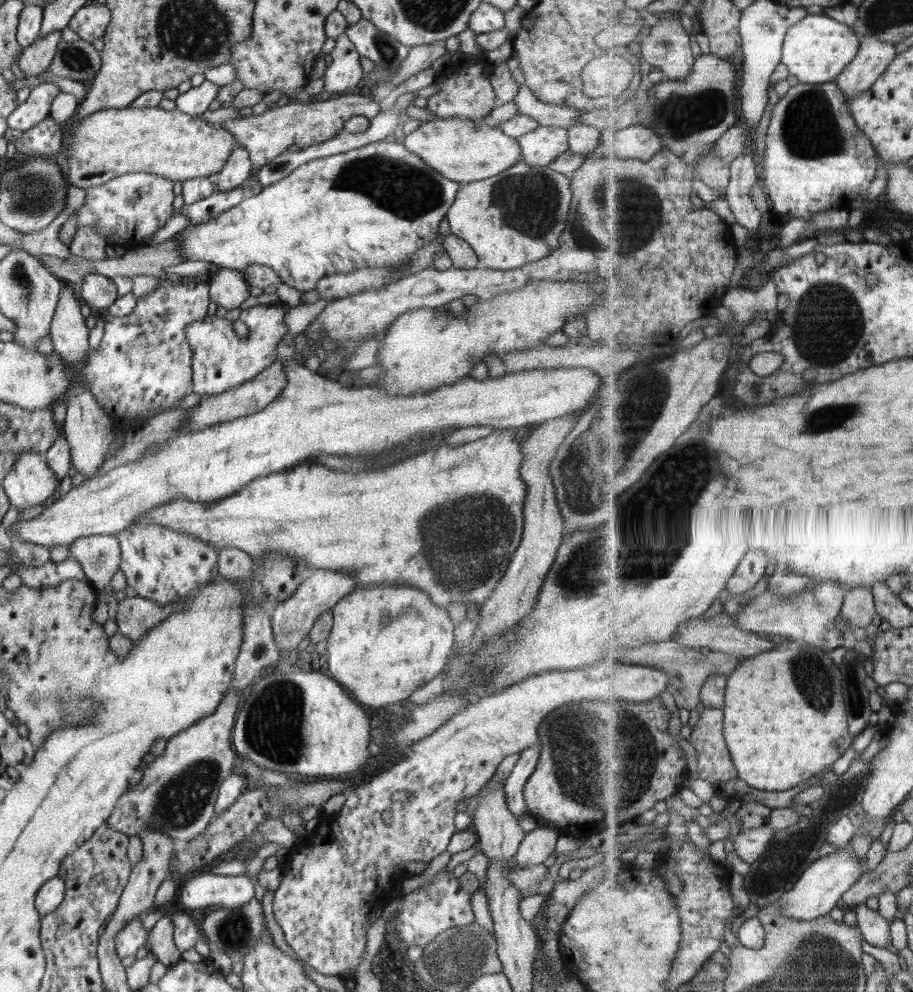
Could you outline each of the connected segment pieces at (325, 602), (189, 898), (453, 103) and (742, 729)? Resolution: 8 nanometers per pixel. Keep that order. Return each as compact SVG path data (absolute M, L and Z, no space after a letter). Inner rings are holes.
M318 569L314 575L301 582L298 587L286 600L280 601L271 616L271 627L276 646L280 652L296 650L296 647L304 637L309 634L314 626L315 620L347 594L354 591L354 578L350 573L332 572L328 569Z
M204 871L188 878L181 885L182 904L189 910L210 905L240 908L254 897L254 884L246 875L223 876Z
M465 55L452 56L452 60L443 65L444 74L441 72L435 81L438 92L427 98L427 109L438 117L444 118L483 119L492 114L493 108L499 102L489 79L492 70L488 61L482 58L472 60L471 56Z
M790 639L770 652L747 657L738 670L729 677L726 734L728 734L730 748L734 752L733 757L741 779L751 787L772 791L796 788L798 784L824 773L838 758L842 758L850 748L853 748L857 736L852 732L851 715L846 706L844 676L842 676L842 668L830 655L830 650L806 641ZM798 706L814 708L818 714L818 720L814 722L820 722L820 726L794 726L794 724L786 726L784 722L790 716L784 714L784 708L788 712ZM822 736L828 738L828 742L806 742L806 740L818 740L818 738L822 740Z

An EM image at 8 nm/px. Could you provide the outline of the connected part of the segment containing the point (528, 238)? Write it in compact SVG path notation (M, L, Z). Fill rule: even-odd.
M523 160L518 161L514 166L504 170L496 176L485 178L484 180L477 180L471 183L466 183L463 188L459 188L455 201L451 204L451 207L447 212L448 224L452 234L455 234L458 238L465 240L477 254L480 266L486 268L493 268L494 270L510 270L519 268L528 263L540 260L545 256L548 256L551 252L554 252L560 246L560 237L567 225L567 219L569 218L570 210L572 209L572 191L570 188L570 176L560 174L555 170L550 170L549 167L532 167L528 166Z

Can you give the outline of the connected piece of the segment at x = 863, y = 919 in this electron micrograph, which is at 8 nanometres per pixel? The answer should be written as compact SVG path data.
M862 903L854 909L866 940L874 946L888 948L888 945L892 944L893 922L890 922L888 918L882 920L879 910L870 908L866 903Z

